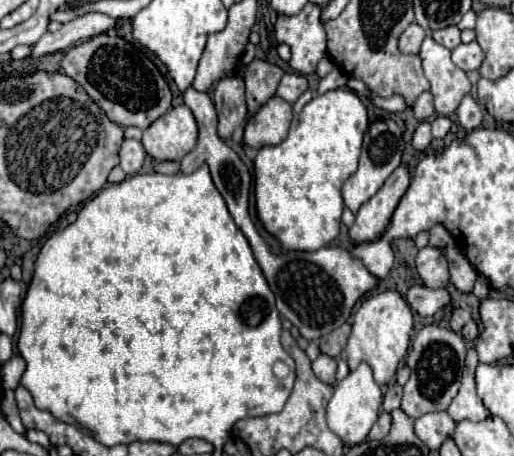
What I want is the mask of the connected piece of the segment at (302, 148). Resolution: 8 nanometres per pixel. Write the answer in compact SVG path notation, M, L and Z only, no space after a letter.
M334 89L334 91L328 91L324 95L316 95L304 109L300 115L294 117L292 121L292 127L290 127L290 133L288 137L280 143L280 145L274 145L274 147L262 147L254 159L254 195L256 195L256 213L258 213L258 219L262 221L264 229L274 235L282 249L286 251L316 251L320 247L326 247L328 243L332 243L338 233L340 233L340 217L342 217L342 211L344 211L344 201L342 201L342 185L344 181L356 171L358 167L358 157L360 157L360 147L362 147L362 135L364 131L368 129L368 113L366 113L366 107L364 103L360 101L360 97L350 91L350 89Z

